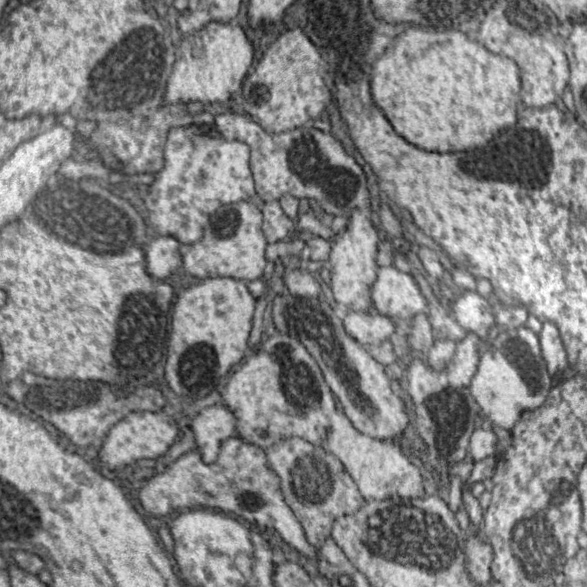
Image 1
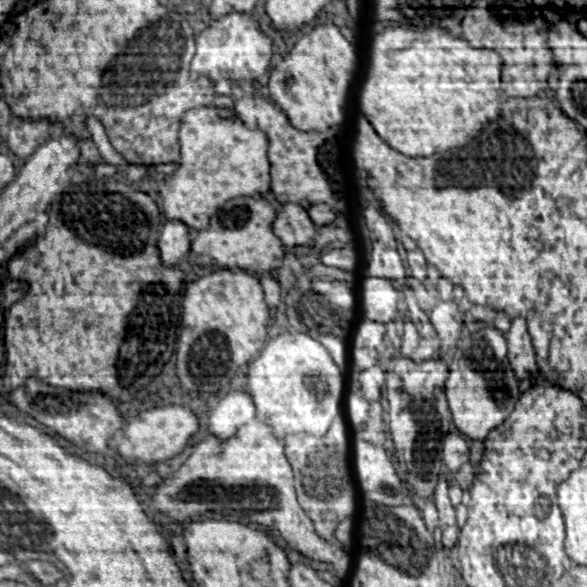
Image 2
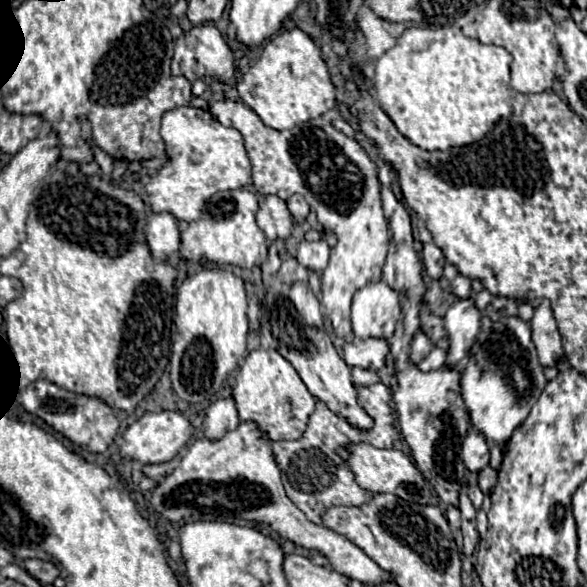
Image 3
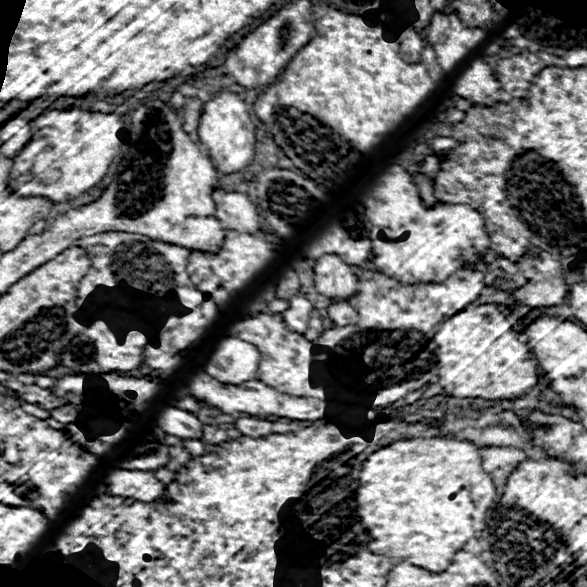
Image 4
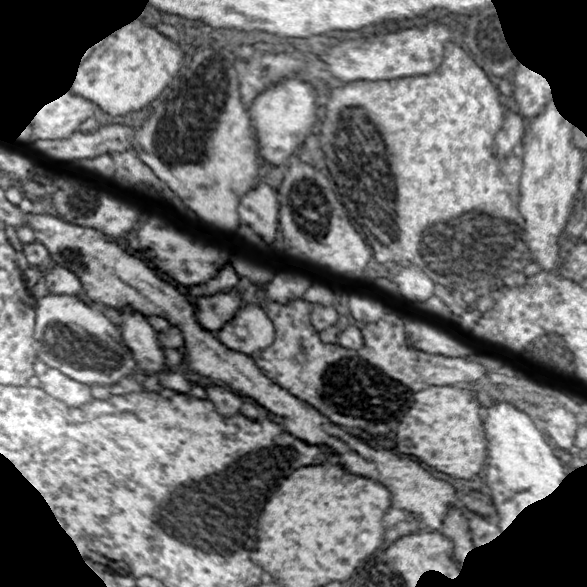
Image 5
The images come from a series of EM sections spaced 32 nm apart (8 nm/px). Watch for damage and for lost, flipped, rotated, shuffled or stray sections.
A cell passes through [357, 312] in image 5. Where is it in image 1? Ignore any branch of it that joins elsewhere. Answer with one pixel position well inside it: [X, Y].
[276, 227]

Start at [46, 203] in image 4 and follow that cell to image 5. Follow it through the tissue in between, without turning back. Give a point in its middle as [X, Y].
[54, 113]

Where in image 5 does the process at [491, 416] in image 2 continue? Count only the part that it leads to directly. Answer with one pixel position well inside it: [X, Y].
[74, 341]

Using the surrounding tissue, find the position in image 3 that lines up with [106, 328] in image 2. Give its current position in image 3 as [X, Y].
[104, 330]

